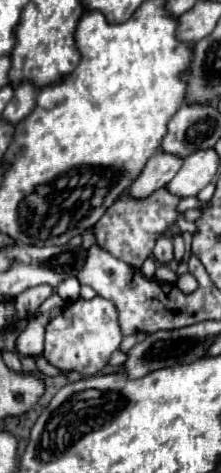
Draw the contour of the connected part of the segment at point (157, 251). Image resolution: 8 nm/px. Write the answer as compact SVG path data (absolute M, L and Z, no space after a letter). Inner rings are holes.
M159 236L159 240L155 242L155 248L153 248L153 254L157 258L159 264L167 264L169 260L173 260L173 244L167 236Z

